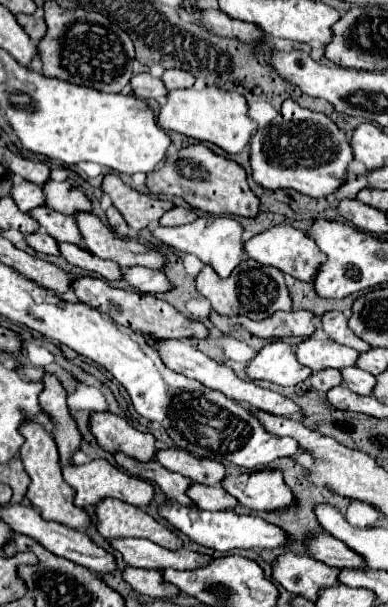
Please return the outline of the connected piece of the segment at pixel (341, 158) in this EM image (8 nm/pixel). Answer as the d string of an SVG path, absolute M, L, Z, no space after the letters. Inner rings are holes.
M287 98L281 104L275 122L261 126L249 140L253 180L263 188L293 188L313 198L325 198L335 192L345 180L345 168L353 160L347 136L325 114L301 108L295 100ZM275 124L275 136L273 136Z

